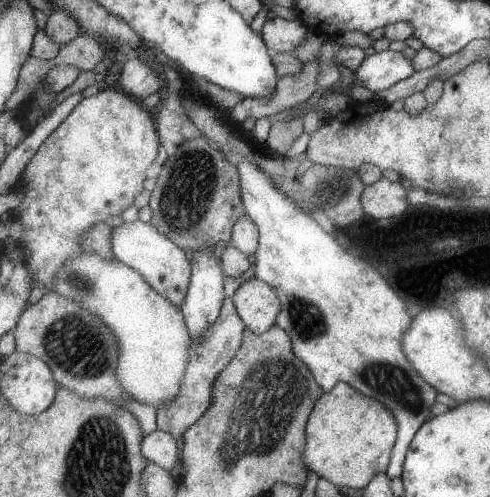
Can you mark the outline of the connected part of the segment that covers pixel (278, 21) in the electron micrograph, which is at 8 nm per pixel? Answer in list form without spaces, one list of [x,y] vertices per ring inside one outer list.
[[[298,16],[295,20],[281,17],[267,19],[261,30],[267,47],[276,53],[292,52],[308,31]]]

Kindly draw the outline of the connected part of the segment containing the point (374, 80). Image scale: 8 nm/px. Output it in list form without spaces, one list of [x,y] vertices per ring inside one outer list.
[[[390,49],[365,58],[354,73],[356,84],[373,93],[388,90],[394,84],[415,74],[412,59]]]

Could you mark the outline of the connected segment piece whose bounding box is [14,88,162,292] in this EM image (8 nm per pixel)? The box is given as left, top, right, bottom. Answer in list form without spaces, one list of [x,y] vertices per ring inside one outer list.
[[[107,88],[96,96],[84,98],[68,120],[46,139],[46,144],[26,168],[22,184],[14,188],[14,192],[24,196],[16,213],[26,229],[21,241],[32,286],[45,284],[50,292],[54,291],[62,266],[84,251],[83,233],[88,234],[88,230],[112,216],[121,216],[128,206],[133,205],[138,192],[144,190],[146,170],[154,162],[162,143],[158,133],[150,112],[140,102],[134,102],[134,98],[122,89]]]

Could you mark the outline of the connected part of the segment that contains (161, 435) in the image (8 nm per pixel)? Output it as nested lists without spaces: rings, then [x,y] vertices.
[[[162,429],[153,430],[144,437],[142,451],[150,463],[170,472],[178,462],[178,440]]]

